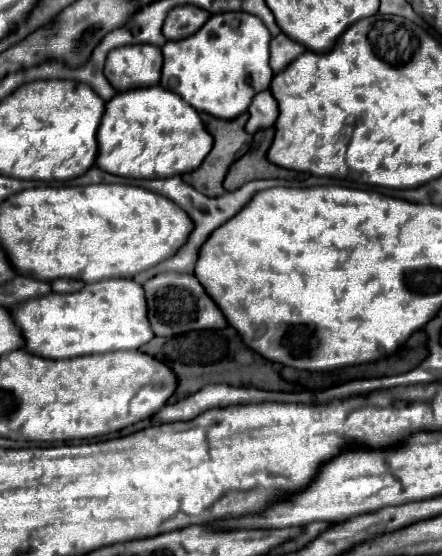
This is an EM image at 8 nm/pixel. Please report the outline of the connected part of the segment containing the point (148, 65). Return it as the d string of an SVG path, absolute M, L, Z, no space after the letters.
M128 45L108 53L104 75L116 91L160 83L162 51L156 45Z

